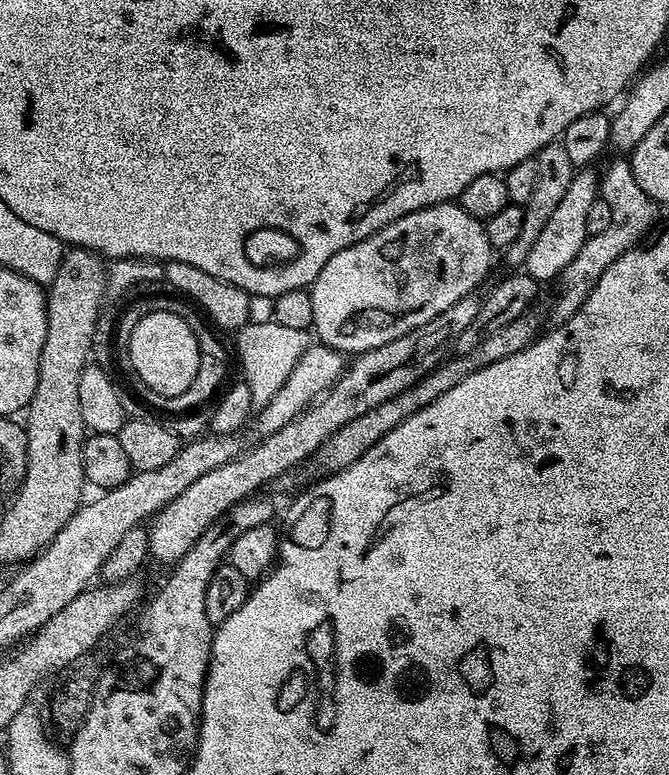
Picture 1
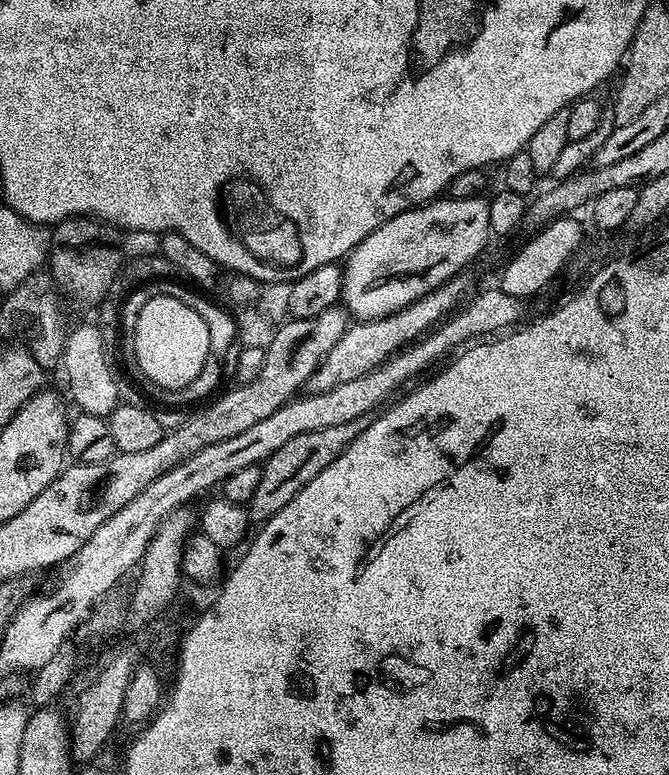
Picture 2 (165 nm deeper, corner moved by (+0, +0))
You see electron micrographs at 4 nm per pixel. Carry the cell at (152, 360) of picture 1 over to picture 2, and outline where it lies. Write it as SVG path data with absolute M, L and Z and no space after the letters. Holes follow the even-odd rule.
M156 297L146 302L134 327L134 353L146 378L166 390L178 390L198 378L212 355L209 333L201 315L172 297Z

